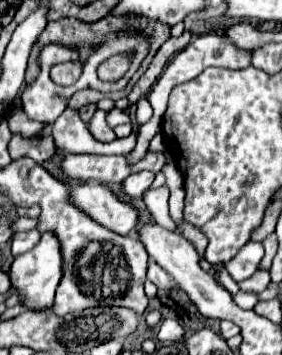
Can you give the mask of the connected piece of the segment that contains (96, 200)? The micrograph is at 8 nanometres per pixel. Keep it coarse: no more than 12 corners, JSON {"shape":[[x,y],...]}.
{"shape":[[76,183],[74,203],[100,225],[130,235],[138,209],[102,183]]}

